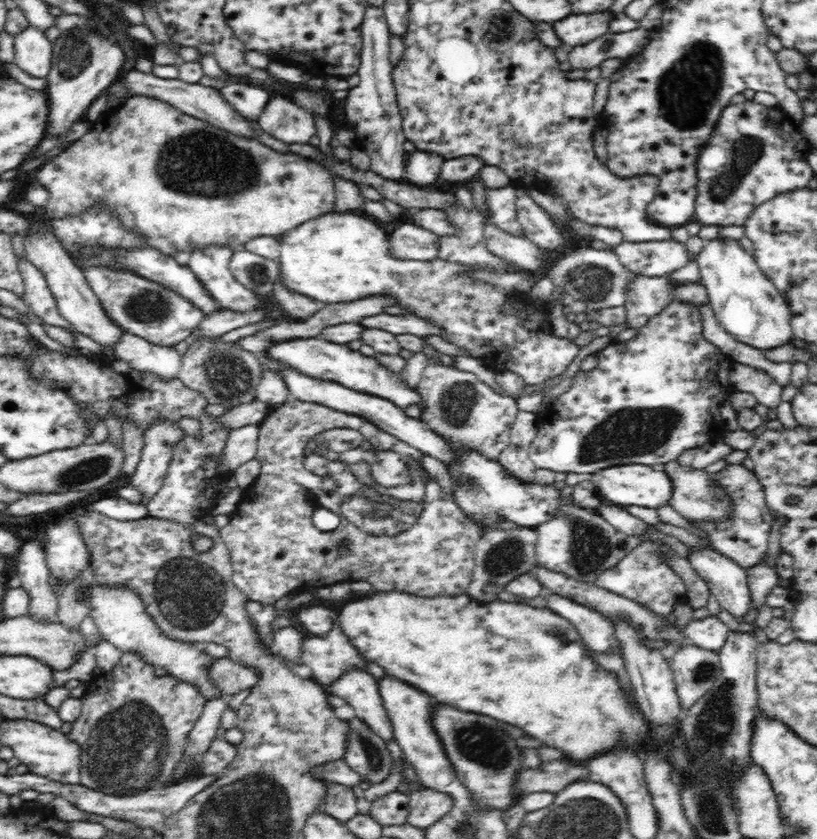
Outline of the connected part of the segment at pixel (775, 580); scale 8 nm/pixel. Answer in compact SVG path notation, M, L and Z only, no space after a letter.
M767 558L762 563L758 563L752 568L746 568L748 575L748 589L752 597L752 610L757 611L758 607L766 602L766 597L774 586L779 586L779 576L774 566L767 565Z

